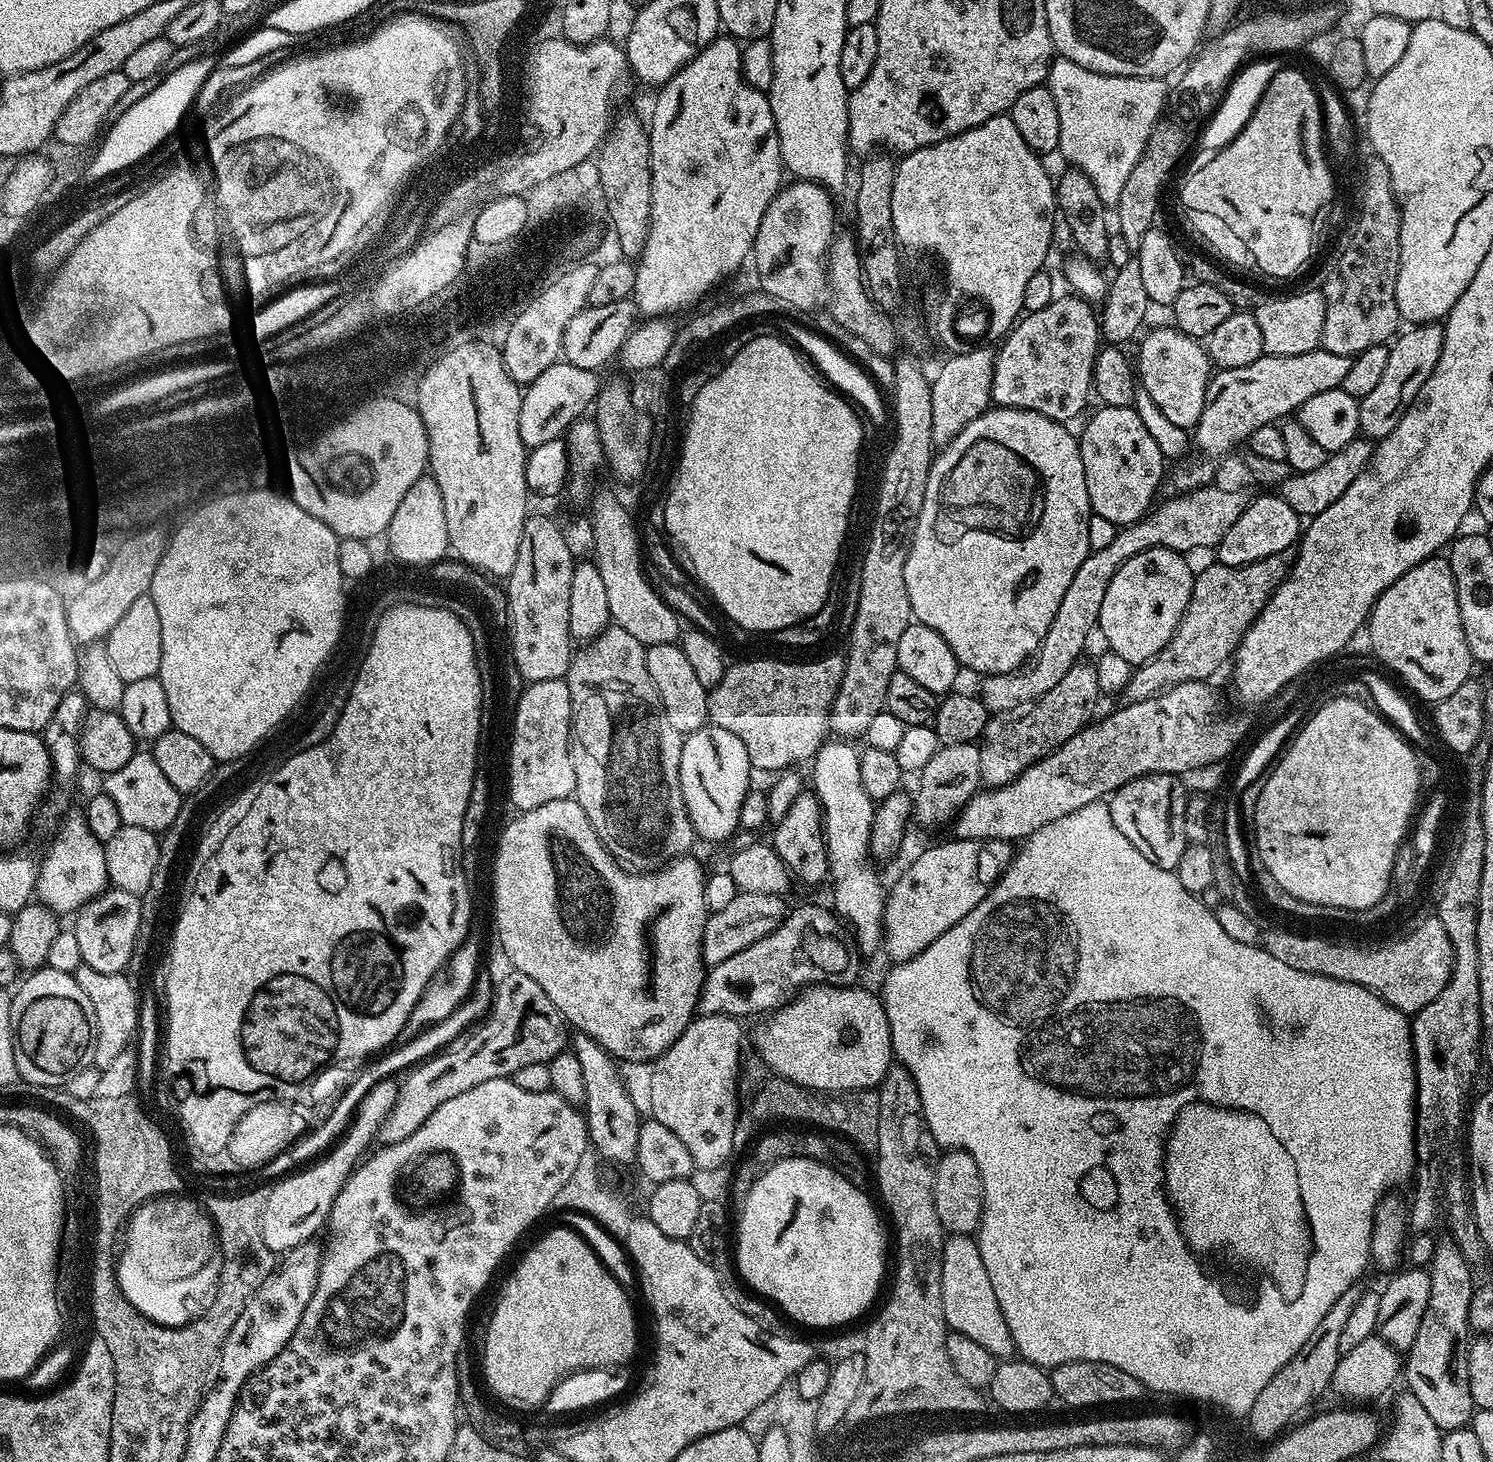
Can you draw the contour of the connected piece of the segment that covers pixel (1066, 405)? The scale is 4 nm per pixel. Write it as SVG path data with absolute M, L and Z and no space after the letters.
M1075 294L1057 295L1042 310L1027 313L1003 337L1001 348L995 349L994 382L992 383L992 404L997 408L1017 408L1042 414L1051 420L1069 422L1088 404L1093 391L1092 367L1096 354L1102 347L1101 326L1093 305Z

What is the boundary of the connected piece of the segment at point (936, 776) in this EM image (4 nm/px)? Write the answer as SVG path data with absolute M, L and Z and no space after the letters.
M979 743L959 744L946 746L941 744L940 749L926 762L926 766L918 774L920 785L914 792L914 820L920 824L944 824L955 821L970 798L981 791L982 758L980 757Z

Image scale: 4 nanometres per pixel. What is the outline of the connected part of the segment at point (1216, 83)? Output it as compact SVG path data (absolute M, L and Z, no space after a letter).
M1320 4L1317 8L1304 8L1301 12L1264 12L1261 16L1252 16L1249 20L1243 20L1208 42L1212 44L1205 43L1204 53L1202 48L1199 55L1183 69L1185 72L1180 84L1184 87L1185 94L1192 96L1193 102L1198 107L1208 110L1217 103L1218 97L1228 87L1238 69L1249 59L1250 52L1281 54L1280 52L1288 52L1294 48L1301 49L1308 40L1327 33L1332 28L1331 24L1337 23L1338 12L1328 4Z

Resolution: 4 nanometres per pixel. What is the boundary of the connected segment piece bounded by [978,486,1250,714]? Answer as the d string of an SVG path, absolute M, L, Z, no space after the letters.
M1216 487L1194 488L1190 492L1175 495L1174 500L1168 500L1160 506L1158 504L1138 522L1123 525L1114 534L1114 542L1110 542L1110 546L1097 552L1089 551L1082 566L1078 566L1066 595L1062 597L1062 603L1058 605L1058 614L1054 614L1054 622L1050 622L1050 630L1046 630L1046 638L1040 643L1040 651L1031 663L1019 671L986 676L979 681L978 695L989 713L1005 712L1019 704L1042 698L1046 690L1054 690L1054 686L1062 682L1066 670L1073 668L1083 657L1080 655L1088 644L1088 635L1099 625L1102 598L1106 598L1106 586L1110 586L1110 578L1118 574L1129 558L1148 548L1169 548L1171 552L1181 554L1196 552L1199 548L1215 549L1222 538L1226 538L1226 530L1238 522L1250 499L1249 493Z

